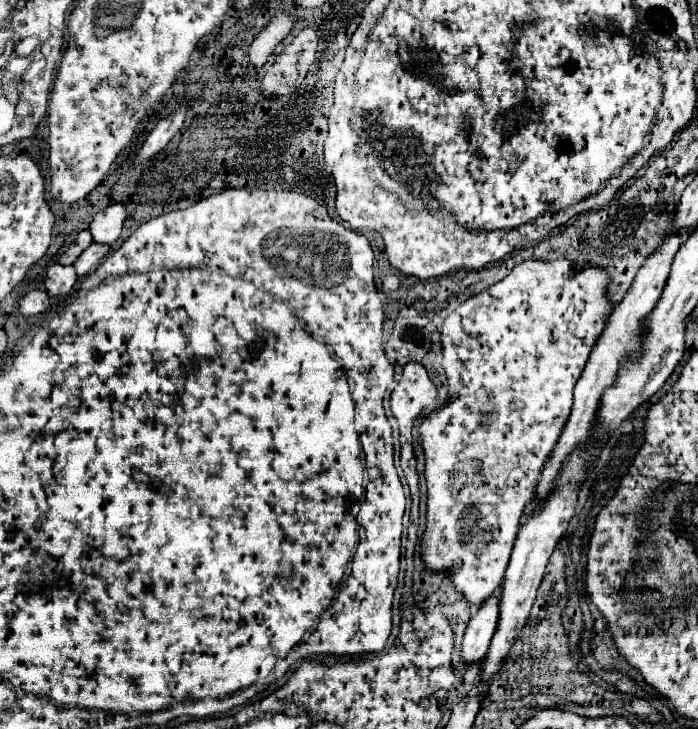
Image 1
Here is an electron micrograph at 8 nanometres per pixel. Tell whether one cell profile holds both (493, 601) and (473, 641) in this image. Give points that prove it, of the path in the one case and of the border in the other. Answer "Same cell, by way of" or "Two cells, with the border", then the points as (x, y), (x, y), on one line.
Same cell, by way of (477, 641)

